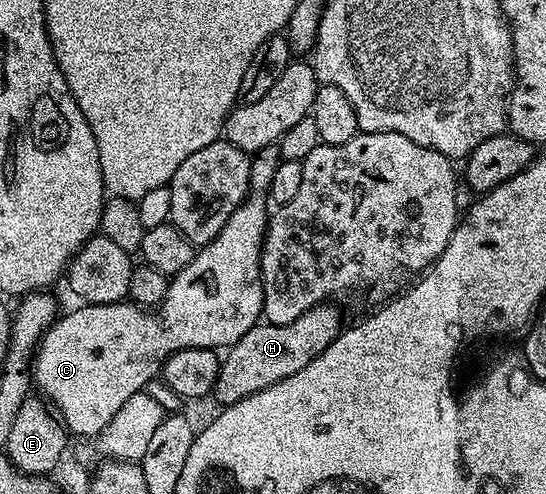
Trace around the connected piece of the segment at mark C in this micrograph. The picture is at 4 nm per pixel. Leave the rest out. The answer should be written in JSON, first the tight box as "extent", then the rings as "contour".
{"extent":[32,147,282,438],"contour":[[[277,147],[261,148],[250,156],[250,190],[241,206],[234,211],[232,218],[224,222],[224,230],[212,238],[212,242],[201,245],[195,251],[192,262],[184,266],[170,280],[166,297],[153,310],[147,310],[133,302],[121,304],[87,304],[75,312],[59,315],[51,328],[47,328],[38,343],[38,351],[32,361],[32,384],[39,388],[53,411],[60,417],[67,433],[93,438],[112,420],[112,414],[132,398],[132,394],[143,391],[150,379],[157,377],[162,364],[174,352],[185,348],[229,349],[248,330],[263,319],[262,275],[260,258],[262,243],[266,237],[266,225],[271,213],[268,211],[268,196],[272,186],[272,174],[280,166],[282,155]]]}

